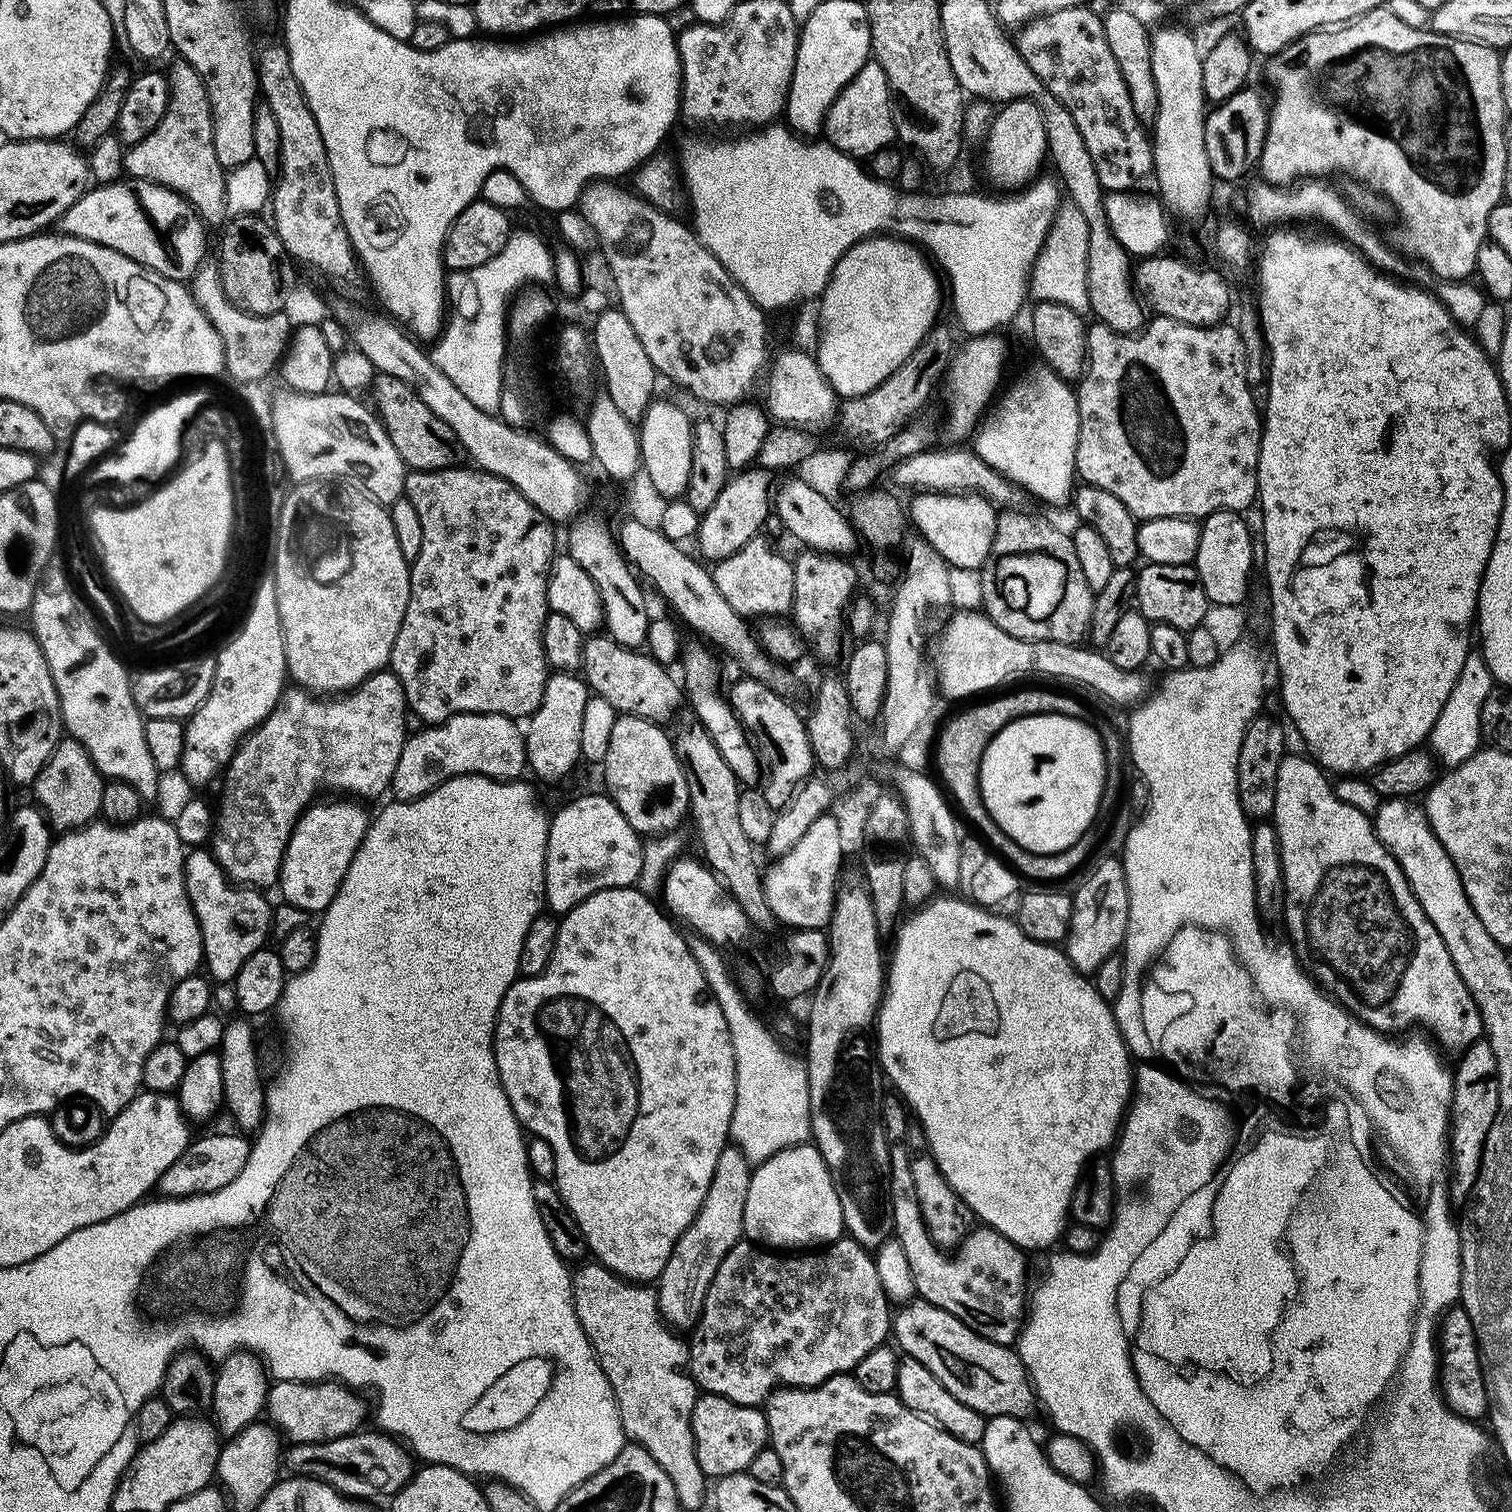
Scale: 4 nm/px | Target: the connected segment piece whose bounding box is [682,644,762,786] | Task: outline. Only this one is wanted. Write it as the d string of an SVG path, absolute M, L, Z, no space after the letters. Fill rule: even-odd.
M696 644L693 648L687 648L685 647L682 652L682 661L684 660L682 688L686 693L687 703L692 703L692 708L696 711L695 719L713 739L718 753L722 754L722 758L726 760L727 766L730 766L730 770L736 775L739 783L744 786L755 785L752 783L759 776L759 780L761 779L762 765L755 747L750 743L750 737L744 725L736 716L725 693L723 691L720 693L720 668L716 665L715 658L702 645Z

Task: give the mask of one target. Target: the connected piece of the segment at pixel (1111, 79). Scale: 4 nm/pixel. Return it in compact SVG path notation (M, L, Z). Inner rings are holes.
M1087 6L1068 8L1031 20L1015 34L1016 48L1030 70L1070 110L1070 118L1074 118L1086 150L1090 150L1098 182L1105 193L1130 192L1143 185L1140 183L1154 172L1152 142L1138 114L1134 114L1134 102L1130 102L1130 90L1126 90L1118 61L1110 54L1103 19Z

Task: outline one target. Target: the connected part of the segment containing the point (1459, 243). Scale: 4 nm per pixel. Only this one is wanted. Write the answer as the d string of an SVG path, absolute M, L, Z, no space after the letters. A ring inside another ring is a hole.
M1386 6L1370 10L1365 16L1359 16L1358 19L1343 26L1336 26L1331 30L1310 32L1308 35L1298 38L1292 44L1285 46L1283 50L1276 53L1276 55L1267 57L1268 80L1272 83L1273 90L1276 91L1276 97L1270 100L1270 107L1268 109L1268 129L1266 130L1266 142L1264 143L1264 149L1260 155L1258 165L1259 175L1267 180L1269 184L1279 184L1281 186L1291 185L1301 178L1328 178L1331 172L1345 172L1346 175L1353 176L1356 180L1361 180L1366 187L1373 188L1376 192L1381 192L1381 194L1396 207L1396 212L1400 215L1401 222L1404 223L1404 229L1400 232L1401 246L1399 245L1399 247L1403 249L1408 256L1415 257L1424 263L1426 267L1432 271L1433 277L1442 280L1467 281L1476 271L1478 246L1482 246L1482 242L1488 235L1490 210L1494 210L1494 206L1501 203L1504 195L1504 175L1506 174L1506 142L1504 141L1506 121L1504 121L1504 119L1506 119L1506 113L1504 111L1504 95L1502 94L1502 78L1500 77L1500 58L1501 53L1497 51L1497 49L1487 48L1485 44L1476 44L1473 40L1459 40L1457 36L1444 36L1441 32L1433 32L1427 27L1402 22L1400 19L1394 18L1394 14L1390 14L1390 10Z

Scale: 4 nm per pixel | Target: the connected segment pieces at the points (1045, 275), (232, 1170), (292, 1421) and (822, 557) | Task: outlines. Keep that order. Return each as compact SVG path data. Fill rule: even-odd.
M1063 199L1057 208L1048 236L1044 241L1042 251L1036 260L1029 276L1029 295L1036 302L1057 302L1068 306L1080 315L1087 315L1090 310L1089 290L1086 286L1087 269L1076 270L1076 263L1081 263L1082 257L1088 253L1088 227L1077 204L1069 199Z
M231 1131L212 1132L209 1136L197 1135L178 1158L178 1162L174 1162L174 1166L162 1174L158 1185L159 1195L164 1198L201 1196L207 1192L217 1192L222 1186L230 1186L230 1182L242 1174L242 1166L246 1166L252 1149L247 1135Z
M335 1378L326 1380L276 1380L269 1387L266 1416L273 1428L280 1433L285 1441L292 1444L317 1444L330 1442L334 1438L348 1436L352 1432L361 1431L365 1427L364 1419L369 1419L370 1408L364 1405L359 1391L341 1384Z
M800 550L792 560L794 570L794 598L792 599L791 623L801 637L818 639L820 635L832 636L828 644L820 644L816 652L824 660L836 660L840 656L840 640L836 635L846 624L846 609L856 588L856 568L851 559L829 556L827 552Z

